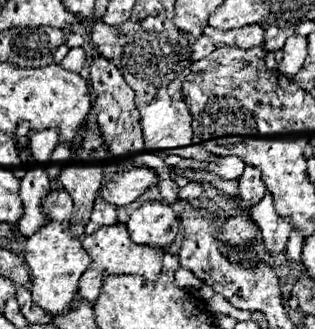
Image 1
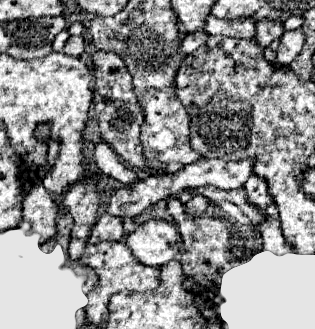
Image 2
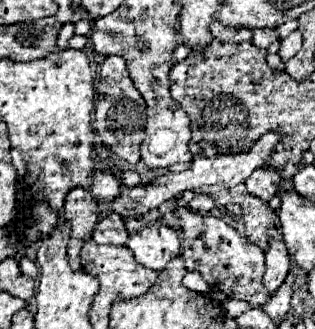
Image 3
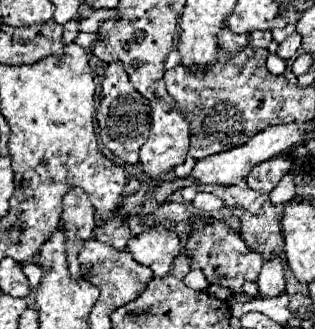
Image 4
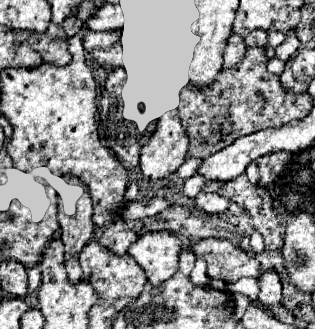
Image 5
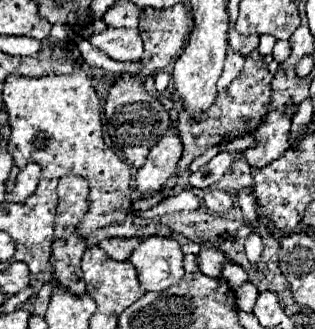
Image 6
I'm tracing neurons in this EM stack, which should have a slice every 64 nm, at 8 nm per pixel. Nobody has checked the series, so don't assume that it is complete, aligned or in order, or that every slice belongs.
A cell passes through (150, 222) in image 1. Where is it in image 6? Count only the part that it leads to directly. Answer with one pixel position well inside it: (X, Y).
(159, 262)

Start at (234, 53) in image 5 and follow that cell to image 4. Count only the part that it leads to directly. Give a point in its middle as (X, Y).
(230, 42)

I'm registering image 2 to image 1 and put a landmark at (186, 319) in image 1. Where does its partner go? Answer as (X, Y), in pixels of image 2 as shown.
(187, 325)

